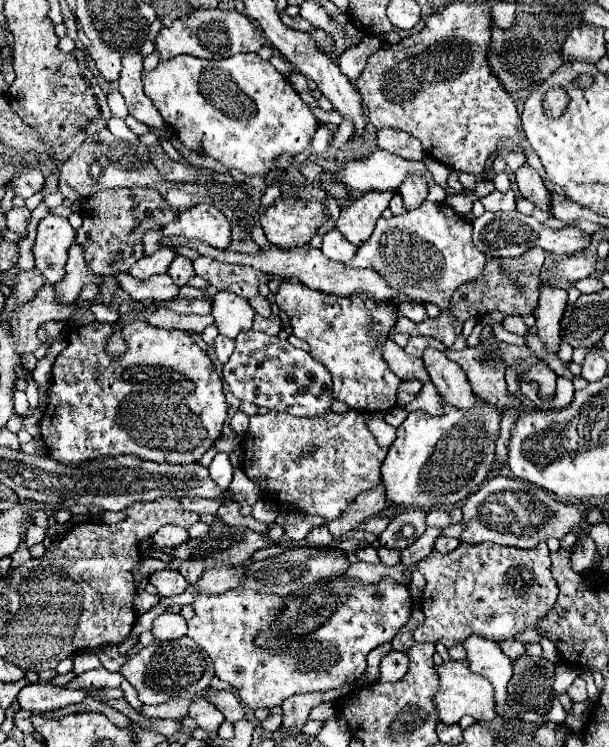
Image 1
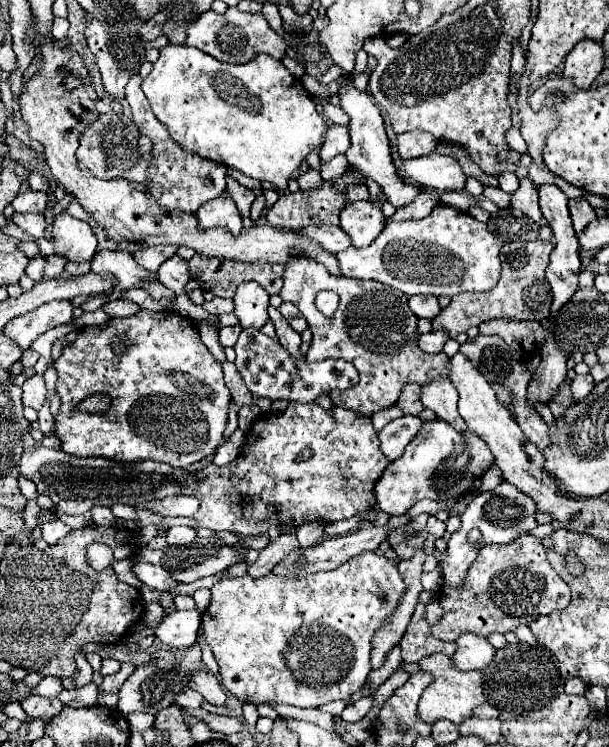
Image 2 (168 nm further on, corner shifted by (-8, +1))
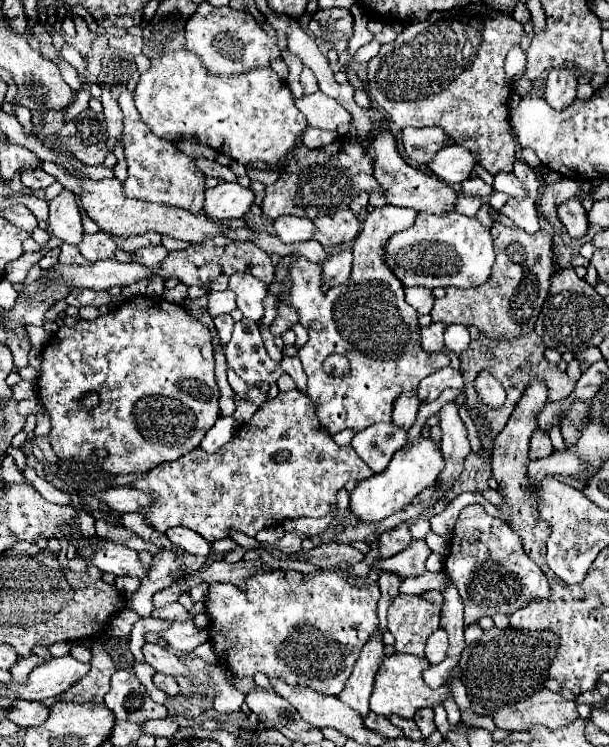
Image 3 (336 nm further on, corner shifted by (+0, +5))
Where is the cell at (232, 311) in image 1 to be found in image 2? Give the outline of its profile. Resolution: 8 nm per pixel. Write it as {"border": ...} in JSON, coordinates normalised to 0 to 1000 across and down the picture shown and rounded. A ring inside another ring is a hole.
{"border":[[[419,376],[399,379],[389,384],[386,390],[386,422],[392,424],[392,435],[396,438],[422,438],[429,440],[442,422],[438,422],[438,411],[442,411],[442,392]]]}

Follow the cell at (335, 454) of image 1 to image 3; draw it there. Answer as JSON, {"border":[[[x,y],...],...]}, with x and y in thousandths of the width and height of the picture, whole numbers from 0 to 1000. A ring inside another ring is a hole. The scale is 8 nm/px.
{"border":[[[494,523],[458,526],[448,537],[432,539],[409,566],[396,569],[392,580],[366,604],[340,609],[333,601],[310,604],[291,617],[268,620],[241,633],[241,639],[218,647],[222,655],[241,657],[251,663],[255,673],[232,681],[238,695],[264,714],[297,703],[314,711],[323,711],[343,727],[376,719],[376,708],[396,711],[409,719],[419,719],[435,705],[452,705],[468,695],[488,692],[534,692],[544,687],[544,679],[553,673],[553,660],[567,652],[570,644],[603,641],[612,631],[589,614],[576,596],[553,596],[547,585],[530,574],[517,539]]]}

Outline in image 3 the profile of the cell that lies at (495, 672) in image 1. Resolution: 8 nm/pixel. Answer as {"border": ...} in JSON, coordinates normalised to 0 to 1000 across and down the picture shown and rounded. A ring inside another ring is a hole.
{"border":[[[718,842],[708,855],[701,855],[701,866],[698,866],[698,880],[718,890],[734,880],[734,869],[737,869],[737,853],[731,842]]]}

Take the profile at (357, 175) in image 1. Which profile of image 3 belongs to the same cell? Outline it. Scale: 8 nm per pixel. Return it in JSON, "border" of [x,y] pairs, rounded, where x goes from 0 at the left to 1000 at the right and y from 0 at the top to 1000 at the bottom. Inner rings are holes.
{"border":[[[744,194],[718,202],[718,207],[711,210],[708,218],[701,218],[701,224],[734,248],[754,250],[773,234],[780,218],[783,213],[780,207],[773,207],[773,202],[760,199],[757,194]]]}

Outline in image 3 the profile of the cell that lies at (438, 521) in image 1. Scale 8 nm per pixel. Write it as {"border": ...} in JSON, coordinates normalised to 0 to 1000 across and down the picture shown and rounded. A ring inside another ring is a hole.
{"border":[[[688,692],[688,695],[681,695],[675,700],[675,716],[678,716],[678,722],[698,722],[704,711],[708,711],[708,700],[701,695]]]}

